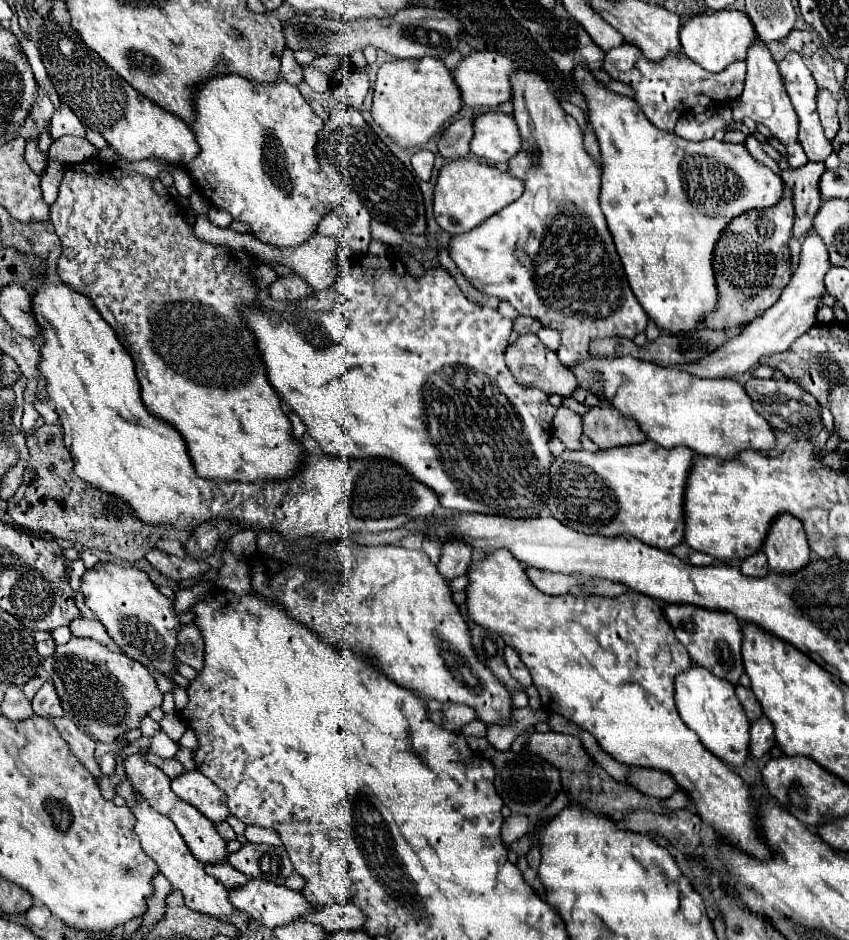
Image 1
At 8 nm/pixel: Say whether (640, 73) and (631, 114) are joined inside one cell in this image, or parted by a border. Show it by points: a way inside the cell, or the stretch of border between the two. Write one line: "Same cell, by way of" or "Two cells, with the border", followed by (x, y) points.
Two cells, with the border (633, 98), (646, 115), (646, 118), (657, 129), (674, 133)

